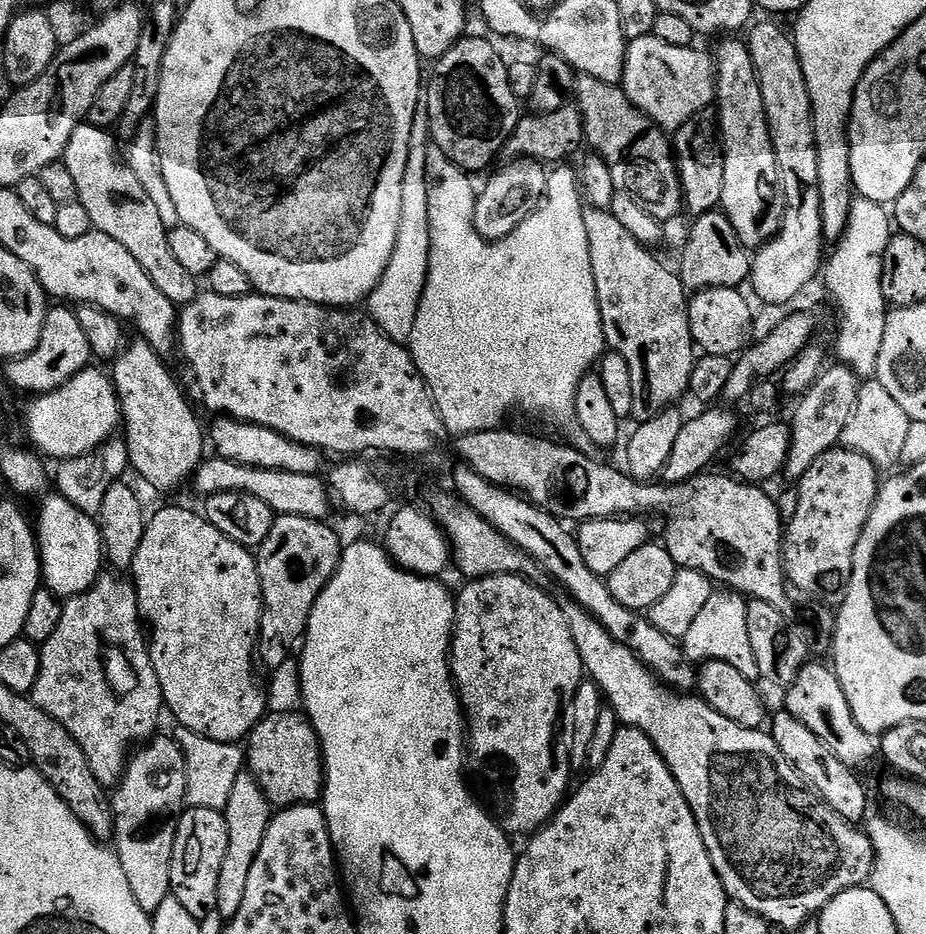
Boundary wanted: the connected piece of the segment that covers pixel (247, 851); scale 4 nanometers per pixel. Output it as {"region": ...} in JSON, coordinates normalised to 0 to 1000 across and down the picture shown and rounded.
{"region":[[[268,824],[259,827],[253,836],[253,843],[248,845],[248,859],[244,859],[241,868],[244,876],[244,920],[240,923],[240,936],[235,936],[235,966],[233,976],[249,983],[257,979],[257,970],[261,970],[261,961],[266,957],[266,940],[270,940],[270,931],[274,928],[274,919],[279,919],[279,910],[283,910],[283,897],[287,897],[287,889],[292,884],[296,873],[296,865],[290,860],[287,850],[284,849],[280,837]]]}

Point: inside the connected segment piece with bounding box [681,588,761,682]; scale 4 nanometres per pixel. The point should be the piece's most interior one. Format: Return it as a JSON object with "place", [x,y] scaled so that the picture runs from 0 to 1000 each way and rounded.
{"place":[776,677]}

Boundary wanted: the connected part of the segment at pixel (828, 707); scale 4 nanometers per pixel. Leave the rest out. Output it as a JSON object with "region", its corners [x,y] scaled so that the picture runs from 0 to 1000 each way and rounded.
{"region":[[[874,709],[868,712],[867,717],[862,722],[862,726],[855,732],[850,733],[851,746],[848,747],[846,757],[854,767],[862,769],[862,773],[866,773],[866,777],[870,777],[876,784],[883,786],[888,796],[896,799],[898,806],[915,822],[929,824],[932,818],[940,817],[944,812],[947,813],[948,792],[947,789],[940,787],[935,782],[931,782],[931,777],[927,777],[927,773],[918,760],[918,752],[914,752],[914,739],[909,739],[909,730],[903,725],[902,718],[893,710],[891,711]]]}

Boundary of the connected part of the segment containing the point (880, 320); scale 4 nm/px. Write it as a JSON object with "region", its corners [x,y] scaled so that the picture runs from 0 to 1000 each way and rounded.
{"region":[[[921,213],[914,245],[888,287],[888,301],[909,336],[903,362],[903,383],[931,407],[945,401],[954,359],[957,358],[960,333],[952,318],[952,277],[964,252],[965,240],[956,219]]]}

